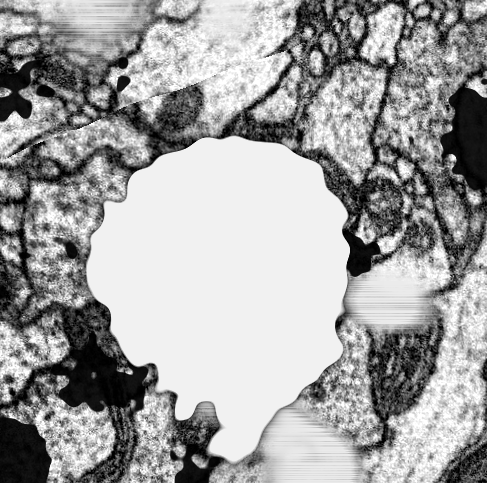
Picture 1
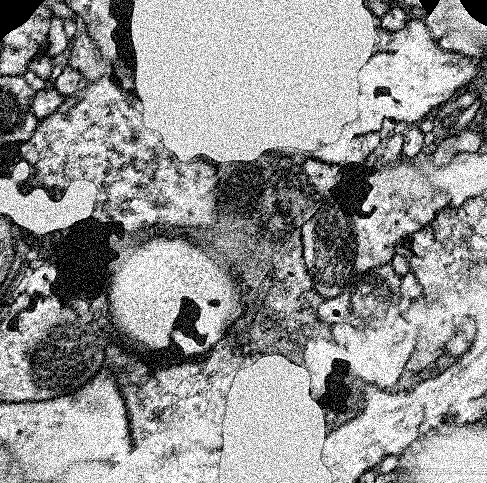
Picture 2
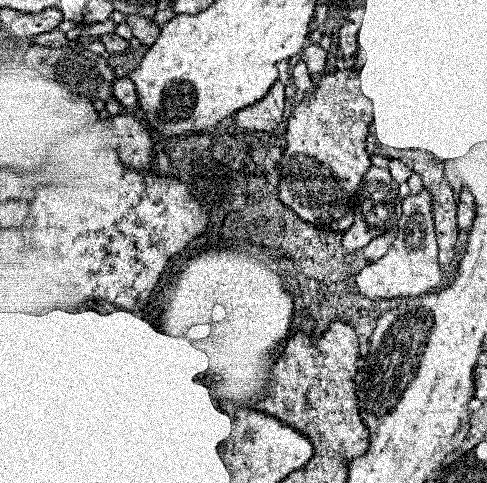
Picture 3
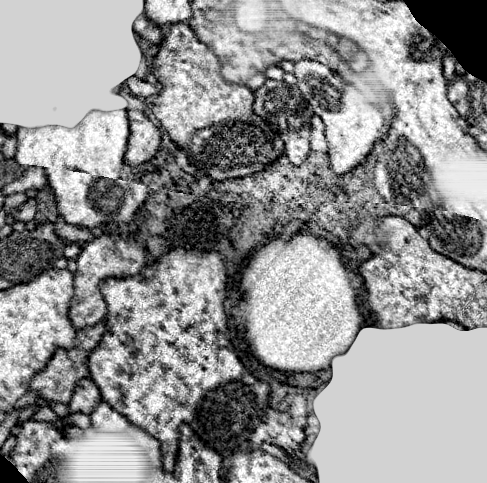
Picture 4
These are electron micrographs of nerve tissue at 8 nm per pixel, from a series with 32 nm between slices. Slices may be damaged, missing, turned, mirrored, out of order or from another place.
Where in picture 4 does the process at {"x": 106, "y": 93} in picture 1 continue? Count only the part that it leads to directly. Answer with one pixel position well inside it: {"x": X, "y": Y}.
{"x": 72, "y": 234}

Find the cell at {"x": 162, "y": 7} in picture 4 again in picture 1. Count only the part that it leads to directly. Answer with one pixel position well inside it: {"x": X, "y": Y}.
{"x": 384, "y": 28}

